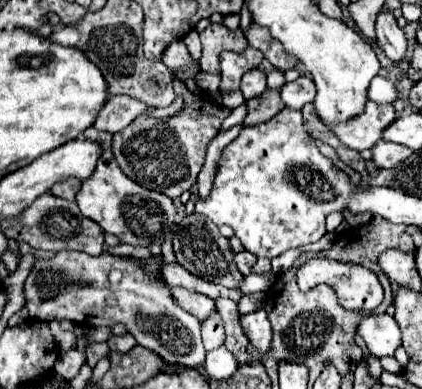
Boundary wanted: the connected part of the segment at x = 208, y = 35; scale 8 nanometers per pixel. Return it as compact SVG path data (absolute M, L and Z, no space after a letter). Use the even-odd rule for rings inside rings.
M209 24L201 34L203 56L201 70L209 74L219 74L219 54L223 50L243 52L247 48L247 38L241 30L229 30L223 24Z

